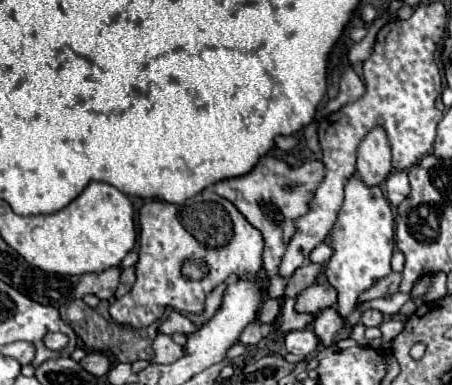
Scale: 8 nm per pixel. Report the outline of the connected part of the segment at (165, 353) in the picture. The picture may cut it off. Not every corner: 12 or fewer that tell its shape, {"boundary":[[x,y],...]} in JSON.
{"boundary":[[166,334],[152,340],[156,364],[172,364],[182,348]]}

